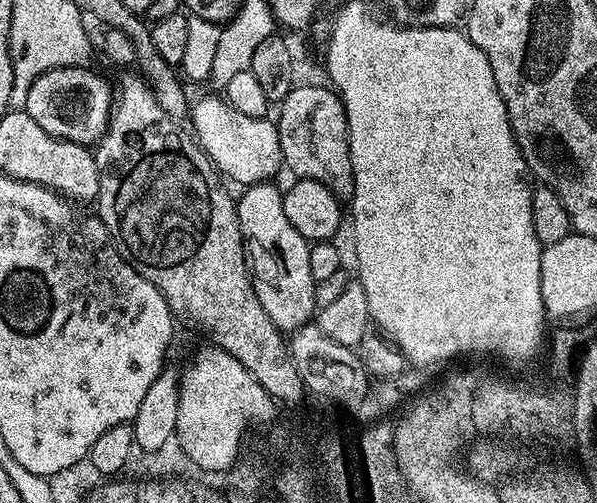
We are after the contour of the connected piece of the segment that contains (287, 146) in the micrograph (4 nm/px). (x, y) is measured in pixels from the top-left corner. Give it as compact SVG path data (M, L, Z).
M293 85L289 94L278 103L280 115L275 115L274 121L282 144L283 165L293 174L293 179L318 180L318 184L326 184L336 198L348 200L354 192L354 168L350 164L344 101L335 89L324 86Z

